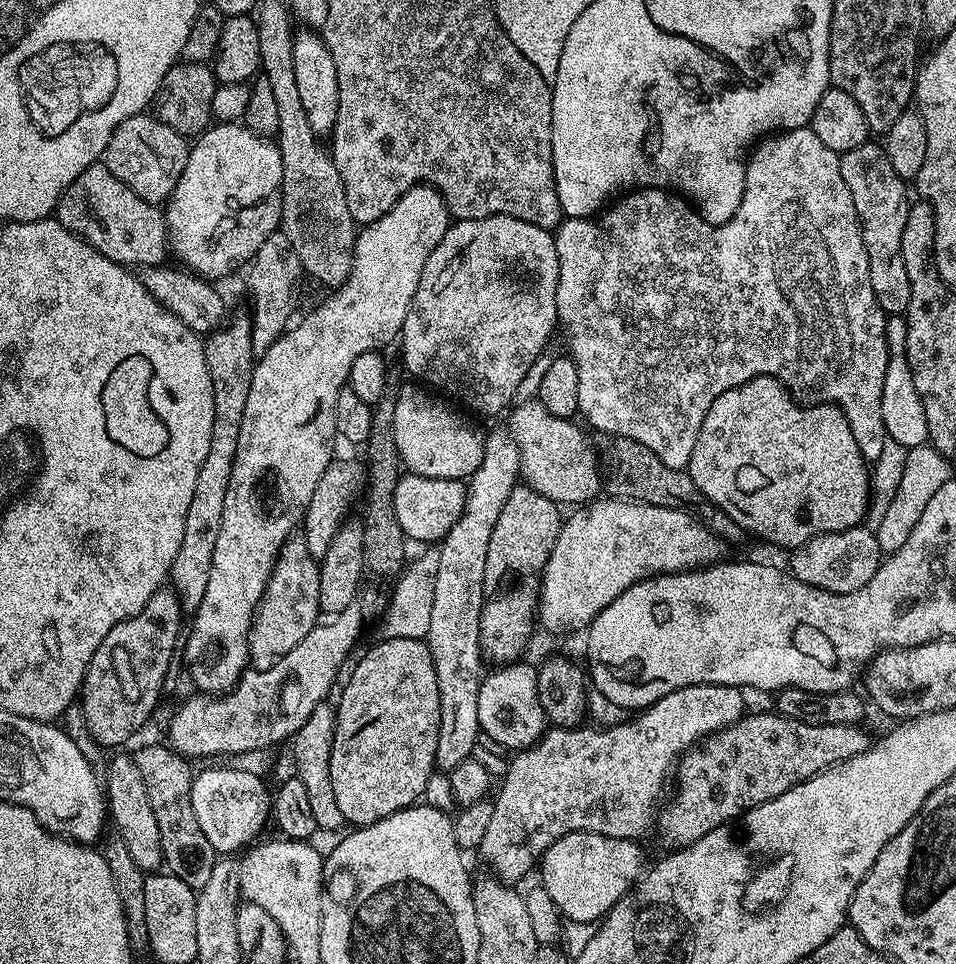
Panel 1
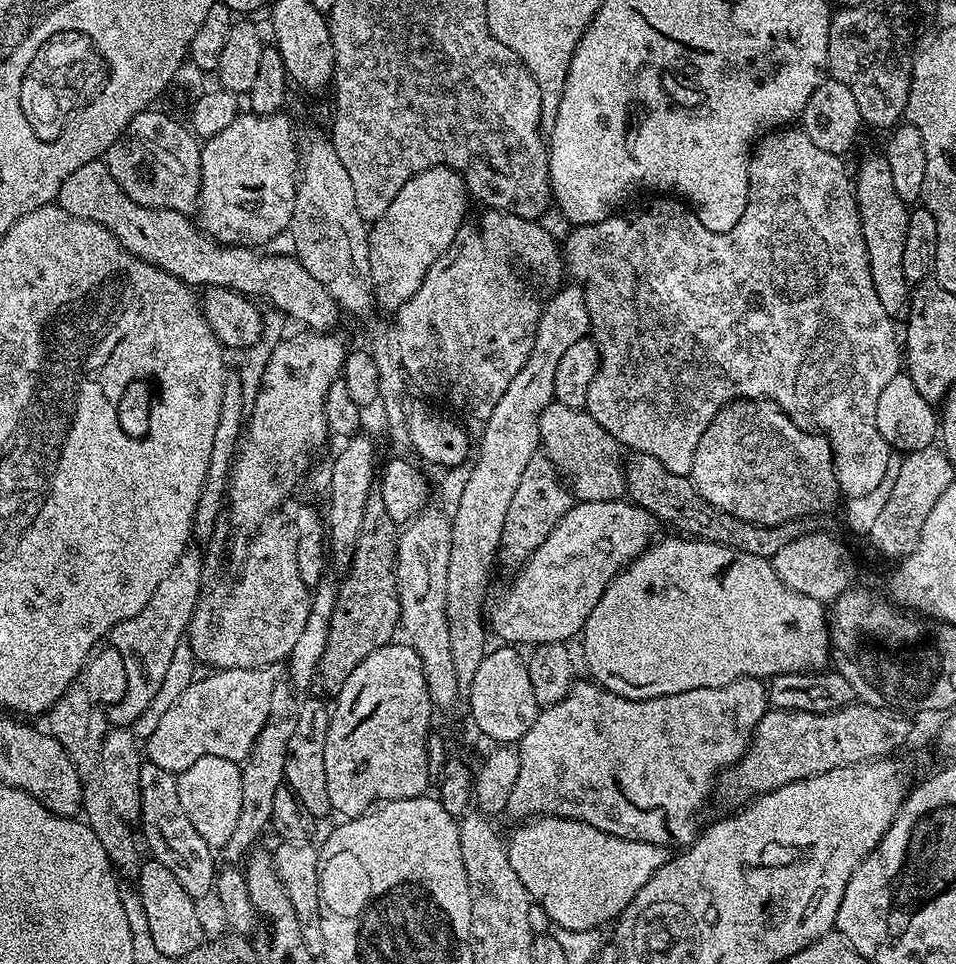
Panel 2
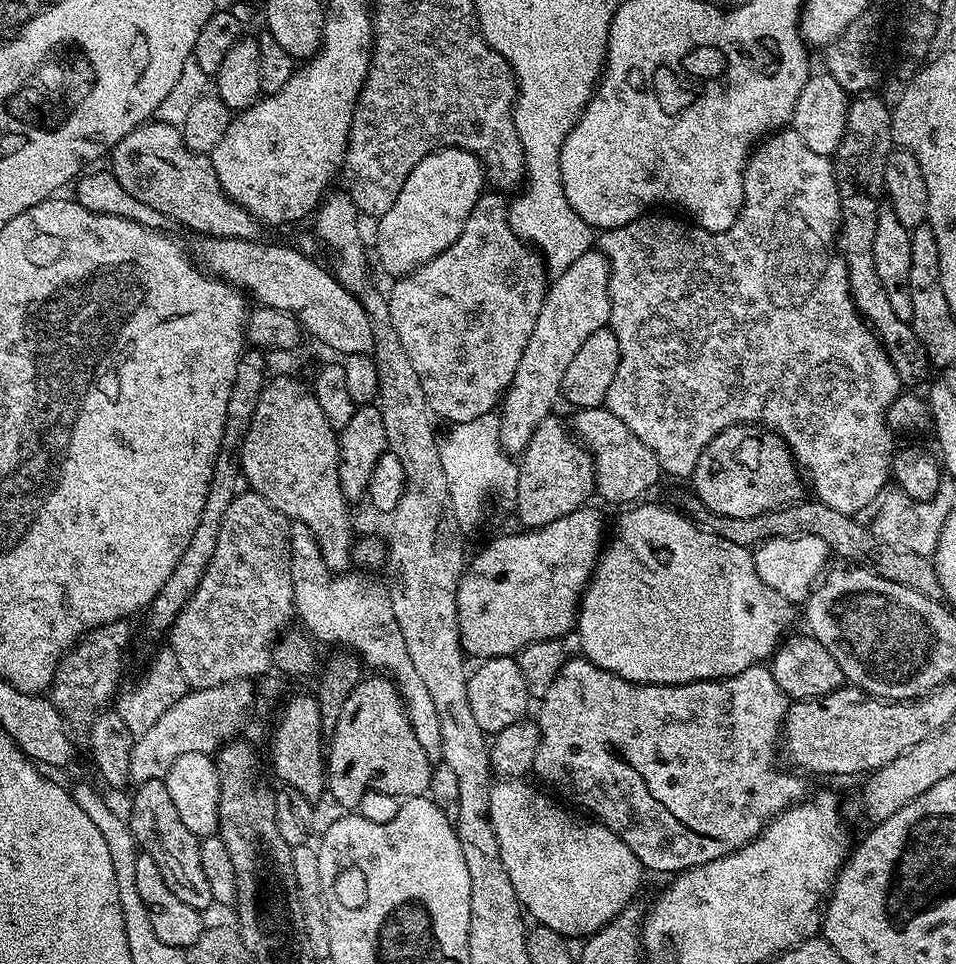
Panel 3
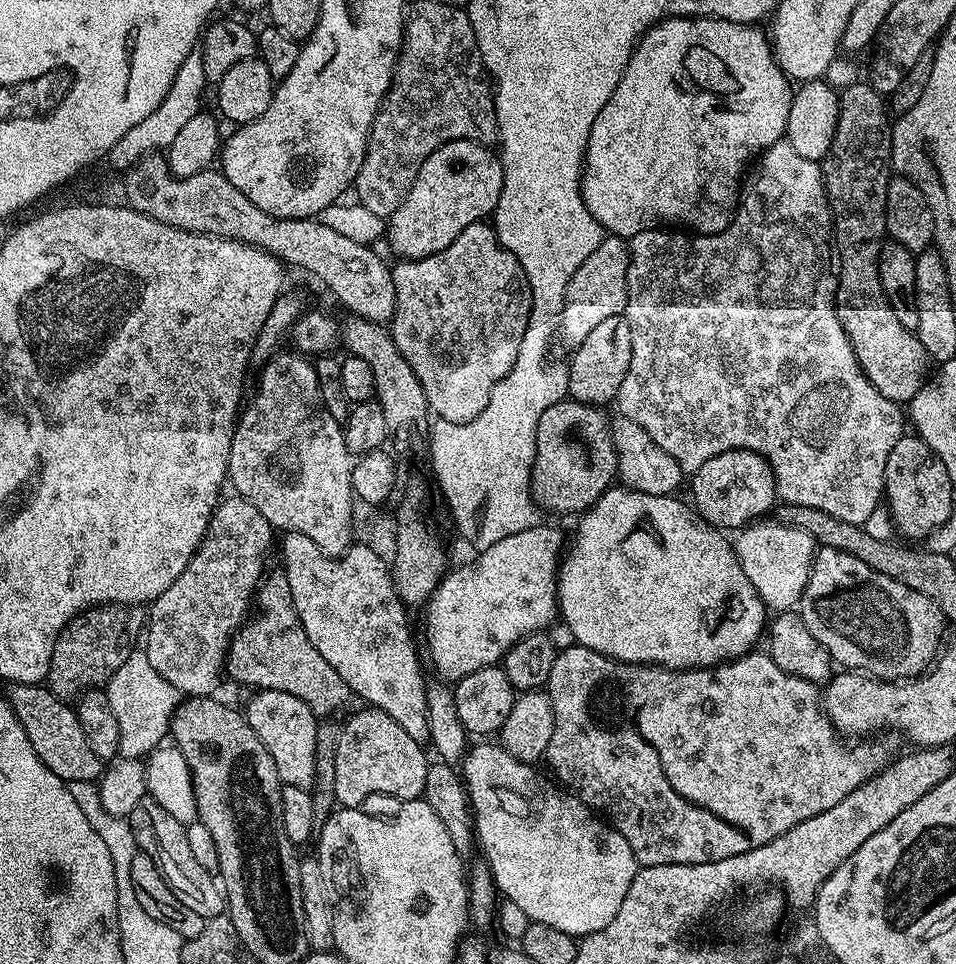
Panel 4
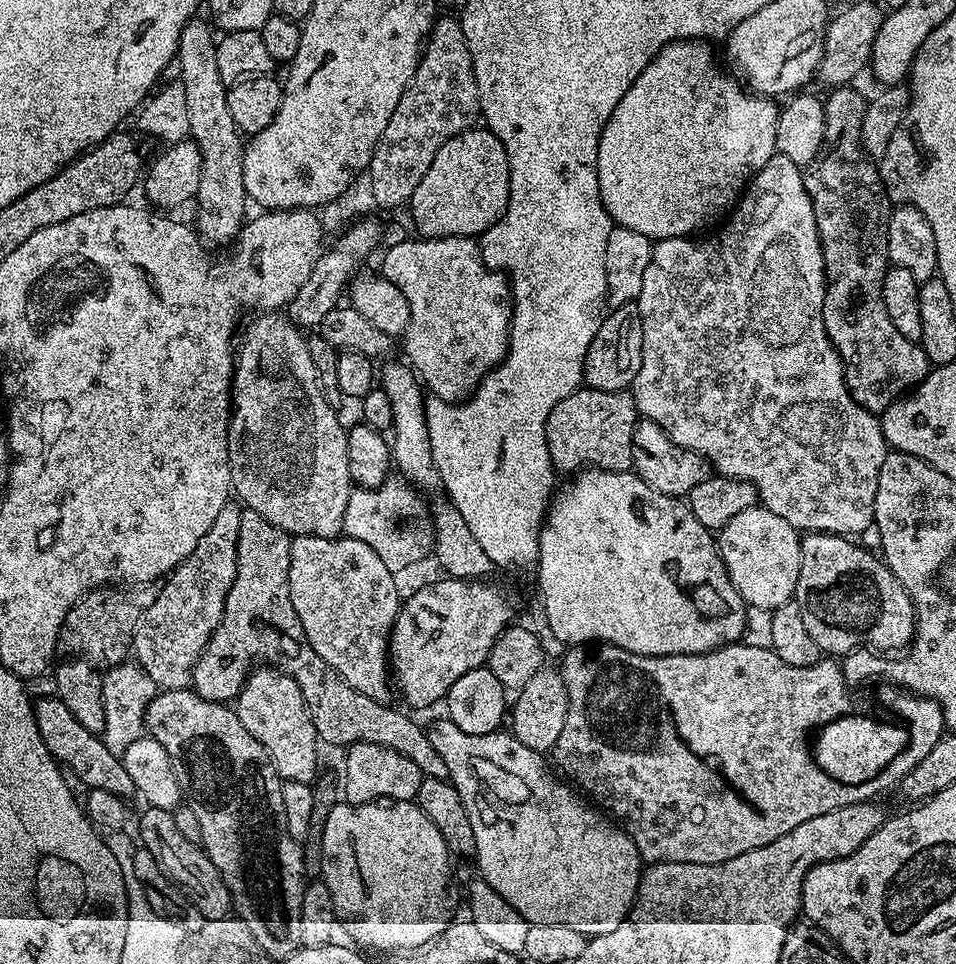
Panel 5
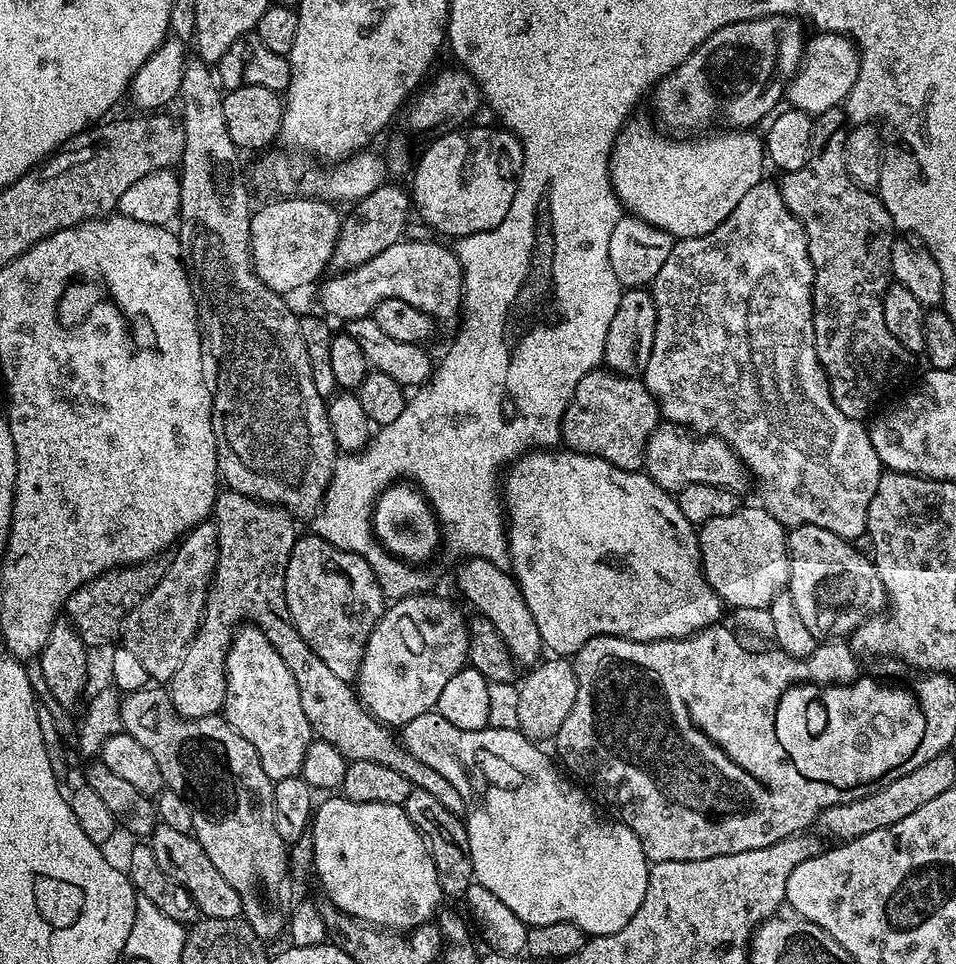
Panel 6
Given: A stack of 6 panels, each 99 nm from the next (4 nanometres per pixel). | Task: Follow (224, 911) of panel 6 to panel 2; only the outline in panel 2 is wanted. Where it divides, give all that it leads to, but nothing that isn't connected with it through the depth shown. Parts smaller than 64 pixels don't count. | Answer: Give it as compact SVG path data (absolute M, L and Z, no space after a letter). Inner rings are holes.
M147 762L141 763L141 766L140 766L140 819L138 821L138 824L139 824L139 827L140 826L144 827L144 840L145 841L143 840L143 843L146 845L146 848L147 848L146 843L148 843L148 848L150 851L152 851L152 852L149 852L151 859L157 860L158 862L162 862L162 866L166 866L166 870L170 870L170 874L174 874L174 878L178 878L178 882L182 882L182 890L186 890L186 894L190 894L194 898L201 898L200 896L204 896L207 894L207 892L209 894L213 891L214 881L216 879L216 875L217 875L217 871L218 871L218 864L217 864L217 861L214 859L214 850L212 849L212 847L210 847L208 845L208 843L206 842L206 838L202 838L202 834L198 834L198 830L194 830L194 826L190 822L190 818L186 818L186 810L182 810L182 802L178 802L178 776L177 776L177 773L171 772L170 770L162 770L162 766L154 766L153 764L150 764Z

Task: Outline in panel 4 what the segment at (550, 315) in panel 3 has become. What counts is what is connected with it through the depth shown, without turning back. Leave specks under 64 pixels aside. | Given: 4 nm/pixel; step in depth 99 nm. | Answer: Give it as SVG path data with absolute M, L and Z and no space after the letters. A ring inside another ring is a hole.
M605 235L603 242L574 270L570 286L566 286L564 305L558 325L558 340L575 350L601 322L611 316L623 316L628 301L628 258L630 244L623 236Z

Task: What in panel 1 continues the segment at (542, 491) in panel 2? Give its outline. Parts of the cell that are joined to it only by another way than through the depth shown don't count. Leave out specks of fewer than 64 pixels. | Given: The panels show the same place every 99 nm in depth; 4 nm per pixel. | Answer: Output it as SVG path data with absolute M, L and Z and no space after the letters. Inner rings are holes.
M520 482L517 483L516 487L513 488L512 493L510 494L510 498L506 498L506 506L502 506L502 514L498 514L498 523L494 526L494 530L490 534L490 546L486 546L486 574L484 575L484 601L482 602L482 618L480 619L480 655L483 657L485 661L491 662L496 666L503 666L505 664L510 664L521 659L520 651L523 650L524 647L528 644L528 639L532 636L532 624L534 628L534 621L538 616L538 605L540 602L540 577L544 574L544 567L546 566L546 562L550 558L550 554L554 550L554 542L558 542L558 534L560 533L560 525L562 523L562 515L560 516L560 512L562 512L561 505L558 505L553 502L550 498L546 498L542 494L538 494L538 490L534 490L533 488L528 487L527 484Z

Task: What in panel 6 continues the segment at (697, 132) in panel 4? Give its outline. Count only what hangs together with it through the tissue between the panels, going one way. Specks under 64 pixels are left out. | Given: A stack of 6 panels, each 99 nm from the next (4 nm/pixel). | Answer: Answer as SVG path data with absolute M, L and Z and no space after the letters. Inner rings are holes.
M629 119L621 128L612 148L608 172L612 176L617 198L631 215L666 230L673 238L710 234L765 175L765 141L760 136L756 137L752 130L720 130L715 134L700 134L695 138L669 138L663 131L656 132L657 125L649 120Z

